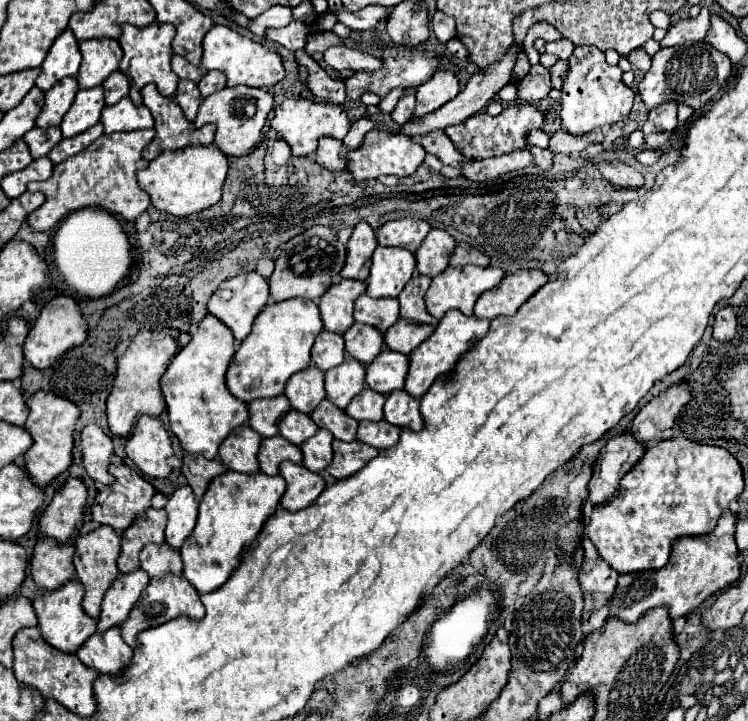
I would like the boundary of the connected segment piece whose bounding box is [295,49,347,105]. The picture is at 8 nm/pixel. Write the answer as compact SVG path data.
M303 49L295 51L295 59L299 65L305 65L309 69L309 89L313 91L315 97L319 97L321 101L327 101L327 103L337 103L337 105L345 103L347 95L345 95L345 87L341 81L333 81L319 67L319 63L313 57L309 57Z

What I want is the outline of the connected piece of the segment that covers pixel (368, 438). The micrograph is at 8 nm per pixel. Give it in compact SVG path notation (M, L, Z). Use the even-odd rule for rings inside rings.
M361 421L357 439L375 447L375 449L389 449L399 441L401 427L393 427L391 423L383 421Z

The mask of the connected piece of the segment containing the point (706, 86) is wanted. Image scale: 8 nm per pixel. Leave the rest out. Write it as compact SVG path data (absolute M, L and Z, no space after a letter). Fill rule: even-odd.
M707 41L681 43L669 49L659 49L653 55L653 65L637 85L639 95L647 109L659 107L661 103L687 103L693 109L705 107L727 83L731 75L731 63L713 49Z

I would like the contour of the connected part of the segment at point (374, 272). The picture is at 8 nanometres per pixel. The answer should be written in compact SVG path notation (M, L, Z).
M377 247L367 281L369 297L397 297L417 267L415 255L399 247Z

